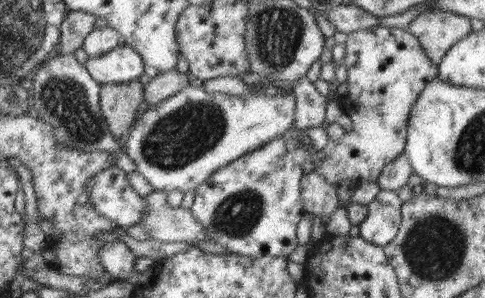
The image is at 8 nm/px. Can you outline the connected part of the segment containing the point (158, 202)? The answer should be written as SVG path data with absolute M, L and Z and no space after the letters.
M153 191L143 198L146 202L146 212L140 224L149 232L150 239L188 243L207 239L204 228L191 214L190 209L170 207L165 192Z

